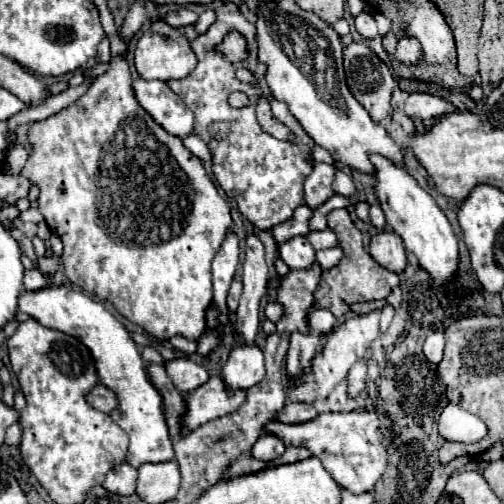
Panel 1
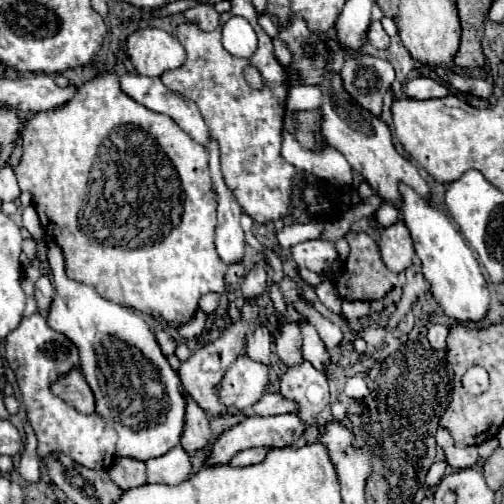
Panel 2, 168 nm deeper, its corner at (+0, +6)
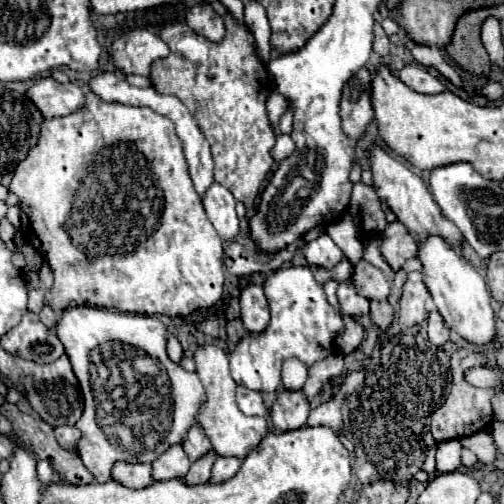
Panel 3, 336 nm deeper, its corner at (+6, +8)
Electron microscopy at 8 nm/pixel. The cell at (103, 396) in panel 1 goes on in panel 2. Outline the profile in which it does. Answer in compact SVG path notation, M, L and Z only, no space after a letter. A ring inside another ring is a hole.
M71 370L71 374L65 374L55 386L51 386L51 390L55 390L55 394L59 394L65 402L71 402L71 406L79 412L95 412L95 396L81 370Z

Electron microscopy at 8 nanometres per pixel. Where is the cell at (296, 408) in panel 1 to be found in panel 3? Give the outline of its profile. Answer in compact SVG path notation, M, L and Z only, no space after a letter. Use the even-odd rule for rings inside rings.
M237 386L237 406L247 416L267 416L267 406L263 396L245 386Z

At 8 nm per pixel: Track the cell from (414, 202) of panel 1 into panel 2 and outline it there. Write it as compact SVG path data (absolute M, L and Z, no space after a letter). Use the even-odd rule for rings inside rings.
M399 184L399 192L401 192L399 210L403 216L403 224L411 232L415 252L423 264L423 276L431 284L431 292L439 306L443 308L443 312L459 322L477 322L485 318L489 308L487 282L481 274L481 268L471 248L467 248L463 236L459 236L459 232L455 230L455 226L441 208L433 206L413 188L409 188L407 184Z

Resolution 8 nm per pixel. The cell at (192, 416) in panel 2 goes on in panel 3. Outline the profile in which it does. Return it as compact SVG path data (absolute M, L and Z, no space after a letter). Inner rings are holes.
M197 424L189 430L189 436L187 436L183 448L185 448L185 452L187 452L187 456L189 456L191 462L195 462L195 460L199 460L201 456L213 452L213 446L209 444L207 436L203 434L203 430L201 430Z

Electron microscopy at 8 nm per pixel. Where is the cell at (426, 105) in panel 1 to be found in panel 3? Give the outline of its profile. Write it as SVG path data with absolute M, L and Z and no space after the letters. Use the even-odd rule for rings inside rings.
M409 64L405 68L401 68L397 72L397 76L409 86L413 88L415 92L421 92L421 94L439 94L445 90L443 82L435 76L431 76L427 70L423 68L417 68L417 64Z

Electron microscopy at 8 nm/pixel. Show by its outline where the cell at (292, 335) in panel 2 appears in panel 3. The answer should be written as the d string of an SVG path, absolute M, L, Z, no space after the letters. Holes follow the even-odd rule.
M287 360L283 366L283 388L301 390L307 380L307 368L299 360Z

